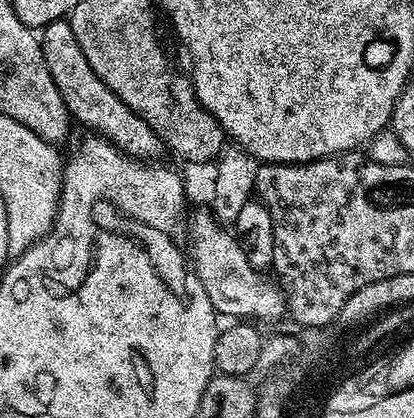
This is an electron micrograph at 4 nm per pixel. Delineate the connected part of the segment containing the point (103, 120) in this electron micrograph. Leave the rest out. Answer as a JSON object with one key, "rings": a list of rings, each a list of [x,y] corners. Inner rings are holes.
{"rings":[[[68,20],[46,26],[40,31],[39,41],[47,72],[51,72],[51,80],[55,80],[55,88],[59,88],[59,96],[63,96],[63,104],[69,109],[74,123],[82,122],[86,131],[101,135],[131,158],[161,160],[166,157],[165,145],[151,124],[147,124],[143,116],[131,112],[131,108],[127,108],[127,104],[123,104],[123,100],[119,100],[119,96],[95,76],[95,72],[91,72],[91,64],[87,64],[87,56],[83,56],[83,48],[79,48],[79,40],[75,40],[75,32],[71,32]]]}

